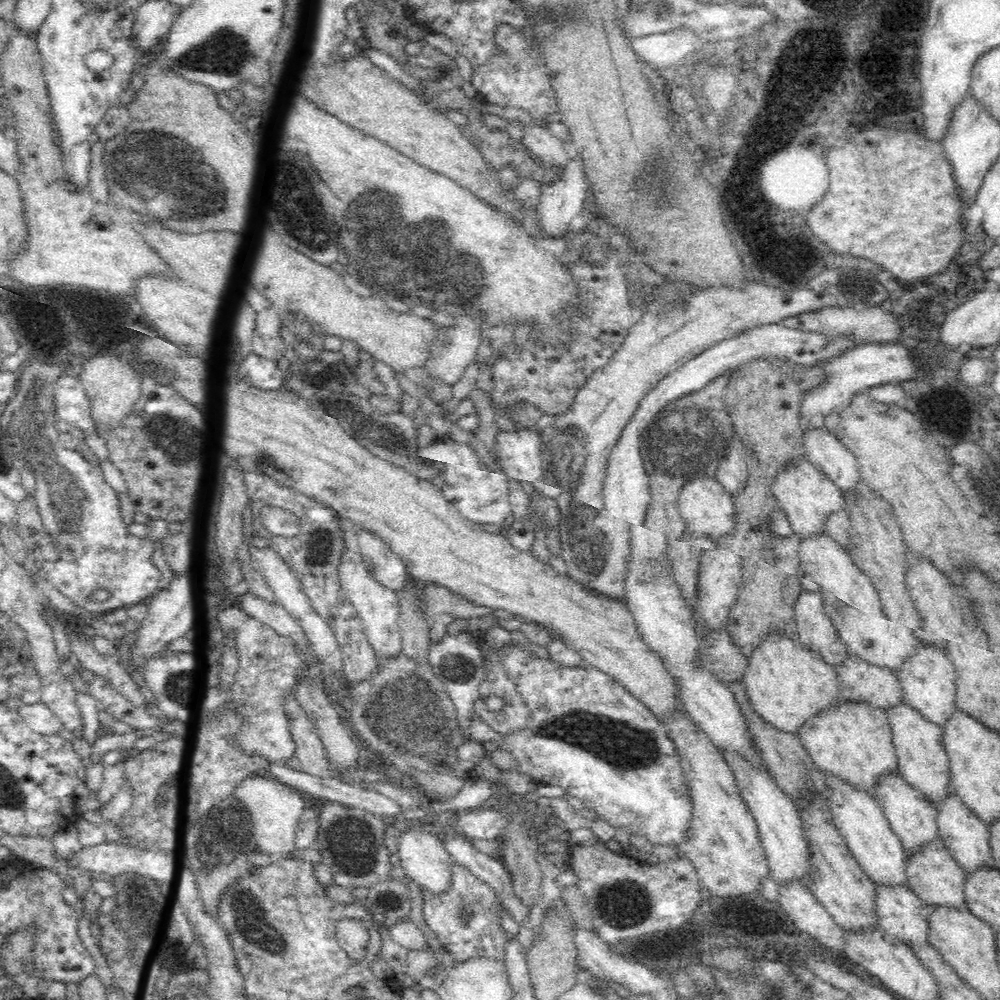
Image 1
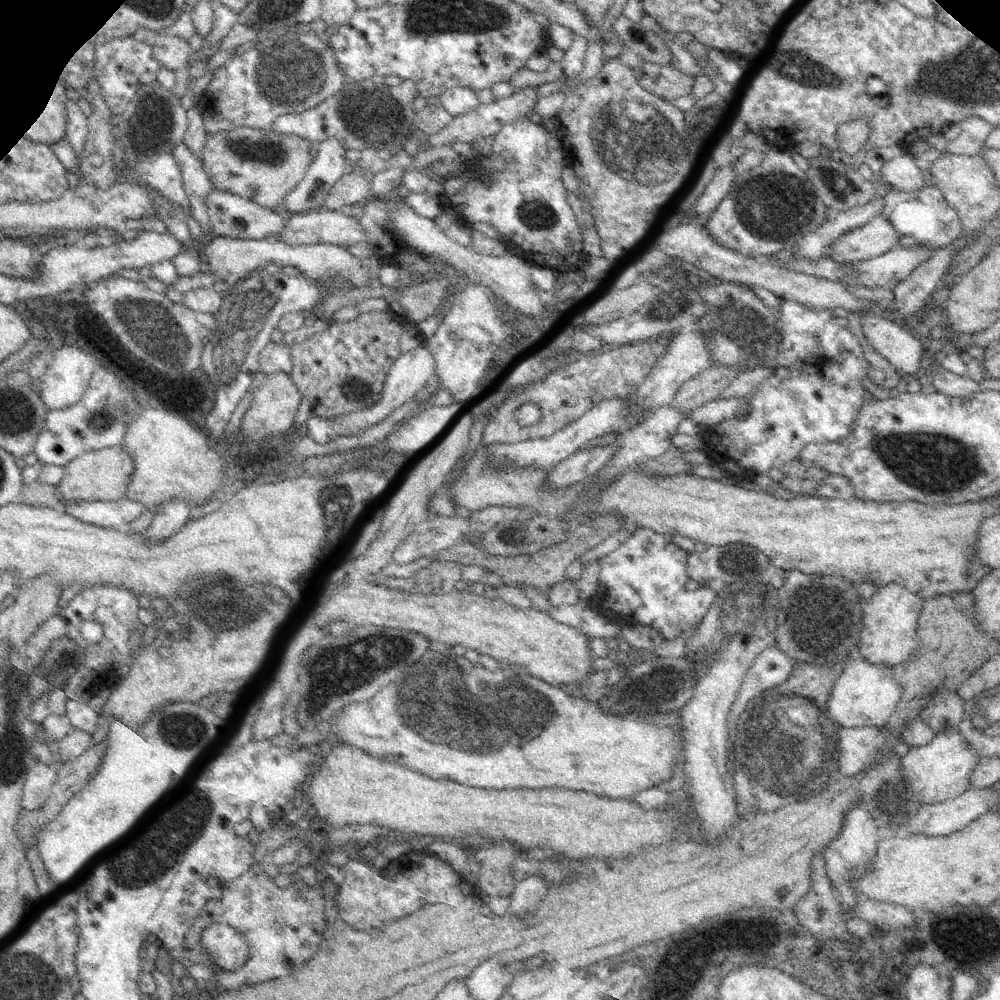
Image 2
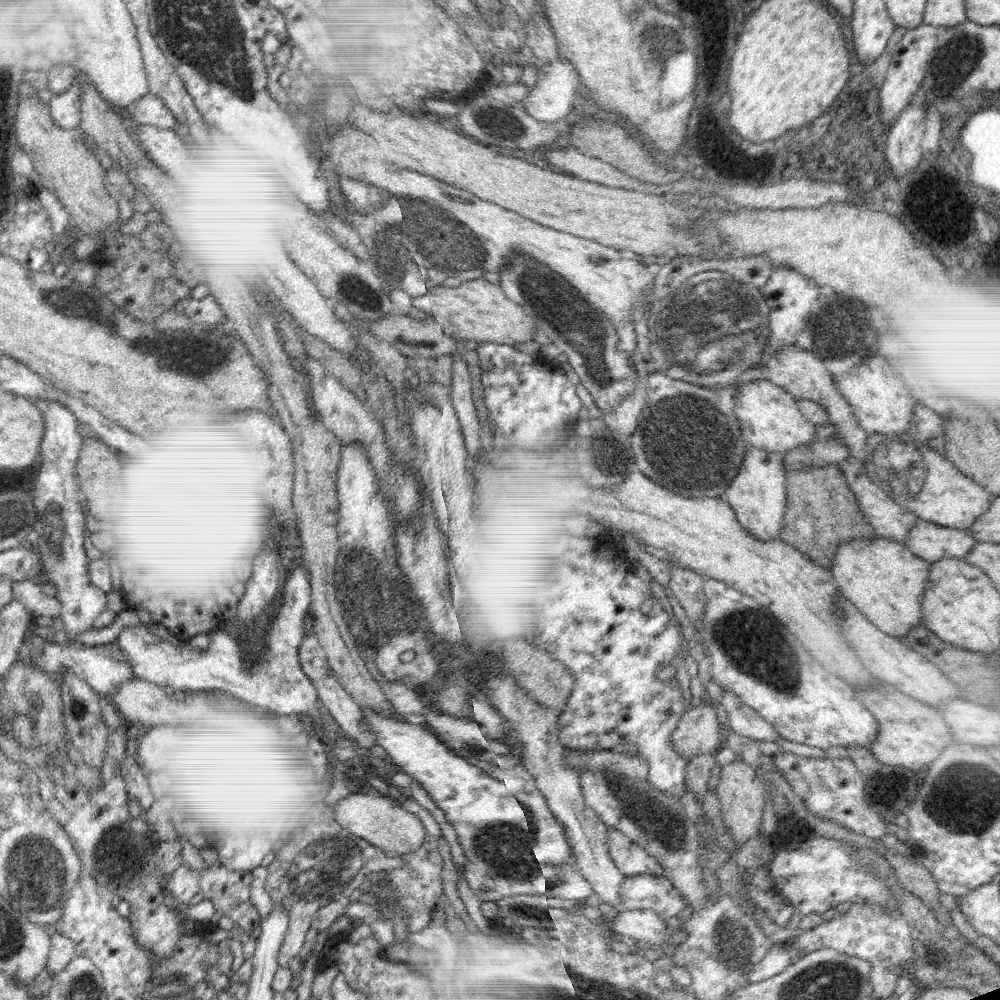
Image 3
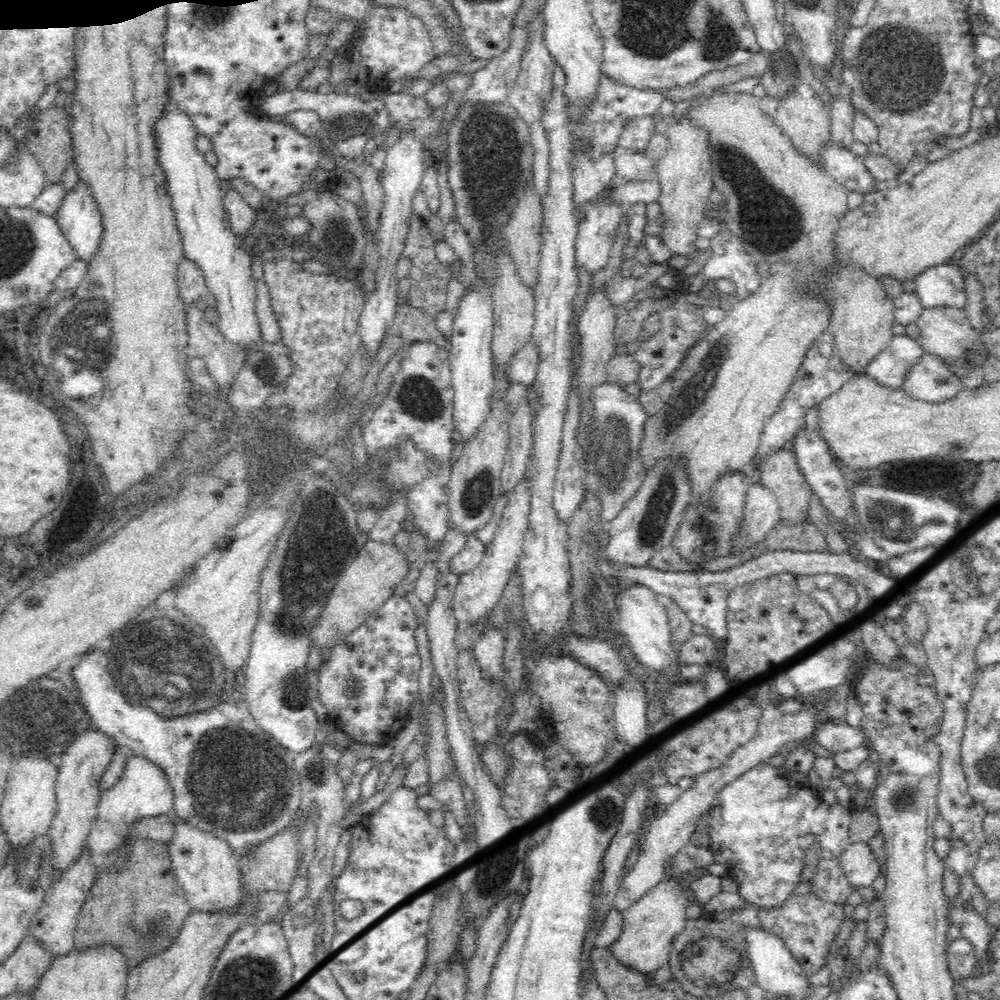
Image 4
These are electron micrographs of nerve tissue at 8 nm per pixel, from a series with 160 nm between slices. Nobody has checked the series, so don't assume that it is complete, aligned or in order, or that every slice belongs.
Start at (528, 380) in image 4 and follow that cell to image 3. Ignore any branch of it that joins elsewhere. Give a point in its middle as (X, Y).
(173, 154)

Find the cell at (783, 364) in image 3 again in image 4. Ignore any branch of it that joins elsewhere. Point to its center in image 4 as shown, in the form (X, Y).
(77, 791)

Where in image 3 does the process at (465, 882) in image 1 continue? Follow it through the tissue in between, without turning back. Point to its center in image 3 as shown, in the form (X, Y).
(647, 891)

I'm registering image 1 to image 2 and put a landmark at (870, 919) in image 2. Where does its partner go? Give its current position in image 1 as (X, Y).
(859, 362)

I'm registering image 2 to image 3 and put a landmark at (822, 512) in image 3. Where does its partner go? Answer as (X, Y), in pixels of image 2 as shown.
(962, 628)

